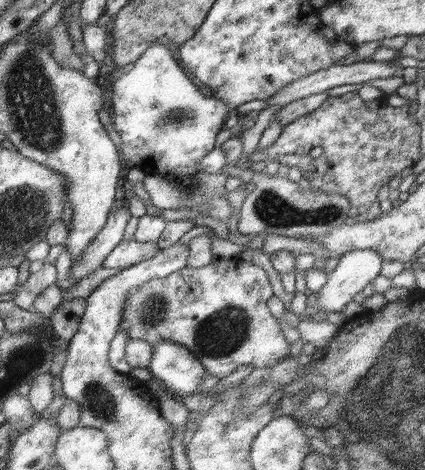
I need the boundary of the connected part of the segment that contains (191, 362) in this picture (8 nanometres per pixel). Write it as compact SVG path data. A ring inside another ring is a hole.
M162 340L153 345L152 359L147 370L173 396L187 396L197 392L197 387L208 375L201 363L182 344Z

